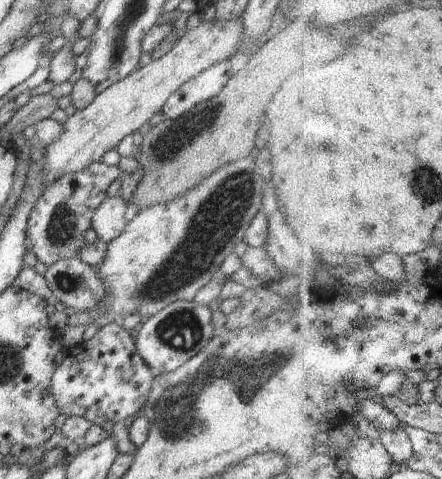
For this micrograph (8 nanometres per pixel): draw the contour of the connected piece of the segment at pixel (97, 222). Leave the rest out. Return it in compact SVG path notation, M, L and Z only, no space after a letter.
M120 195L107 196L95 210L92 219L92 228L99 240L107 244L115 239L125 229L125 211L127 211L128 201Z

